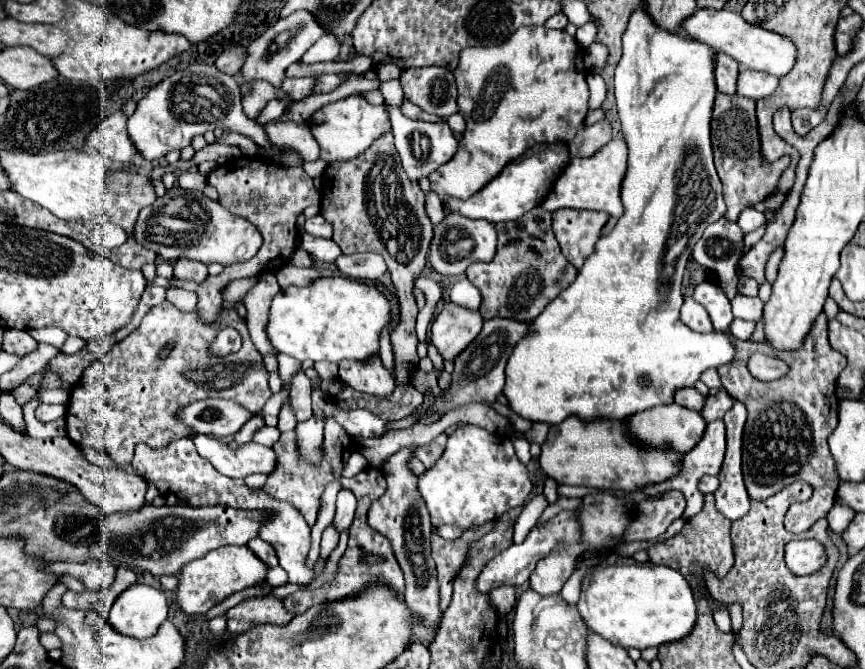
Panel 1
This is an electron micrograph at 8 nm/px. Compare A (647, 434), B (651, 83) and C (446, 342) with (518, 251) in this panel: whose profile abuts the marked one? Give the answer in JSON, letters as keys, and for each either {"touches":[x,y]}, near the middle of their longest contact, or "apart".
{"A":"apart","B":{"touches":[554,298]},"C":{"touches":[481,315]}}

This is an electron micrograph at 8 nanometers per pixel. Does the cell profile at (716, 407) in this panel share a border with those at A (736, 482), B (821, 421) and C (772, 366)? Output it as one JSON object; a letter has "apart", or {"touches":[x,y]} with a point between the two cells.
{"A":{"touches":[728,410]},"B":{"touches":[728,392]},"C":"apart"}

